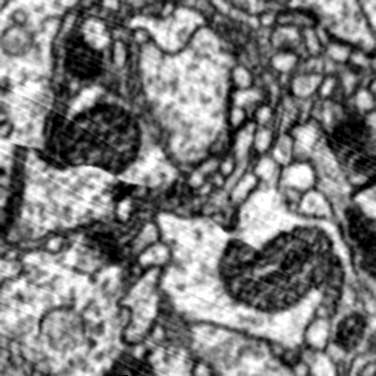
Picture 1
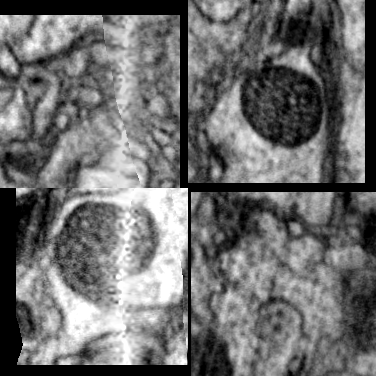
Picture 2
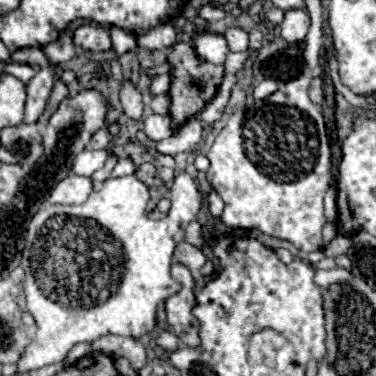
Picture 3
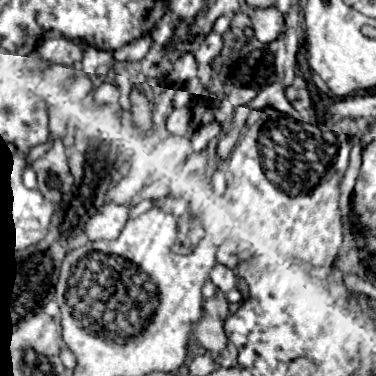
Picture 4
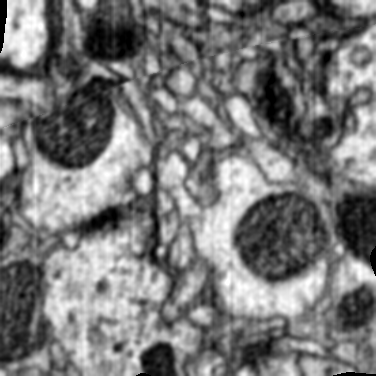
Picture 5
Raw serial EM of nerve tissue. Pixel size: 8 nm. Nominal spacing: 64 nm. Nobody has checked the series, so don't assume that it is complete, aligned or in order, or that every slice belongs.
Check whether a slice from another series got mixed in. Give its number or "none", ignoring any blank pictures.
none

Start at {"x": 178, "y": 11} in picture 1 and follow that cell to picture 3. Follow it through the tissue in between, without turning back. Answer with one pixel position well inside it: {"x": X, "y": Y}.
{"x": 214, "y": 47}

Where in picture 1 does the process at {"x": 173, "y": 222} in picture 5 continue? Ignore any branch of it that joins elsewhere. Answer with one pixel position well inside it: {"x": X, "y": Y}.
{"x": 155, "y": 256}

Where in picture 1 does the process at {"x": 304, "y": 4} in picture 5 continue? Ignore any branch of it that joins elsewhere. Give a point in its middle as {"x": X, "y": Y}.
{"x": 288, "y": 37}

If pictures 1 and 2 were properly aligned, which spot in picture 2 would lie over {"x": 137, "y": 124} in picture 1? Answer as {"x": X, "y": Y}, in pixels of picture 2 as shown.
{"x": 246, "y": 81}

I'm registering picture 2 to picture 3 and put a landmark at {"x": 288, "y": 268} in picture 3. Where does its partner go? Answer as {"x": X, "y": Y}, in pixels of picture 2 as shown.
{"x": 300, "y": 240}

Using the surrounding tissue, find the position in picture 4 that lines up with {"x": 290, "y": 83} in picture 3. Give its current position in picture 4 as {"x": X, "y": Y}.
{"x": 269, "y": 89}

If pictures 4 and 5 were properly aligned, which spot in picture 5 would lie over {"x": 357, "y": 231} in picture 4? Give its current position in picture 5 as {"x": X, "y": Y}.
{"x": 9, "y": 206}

